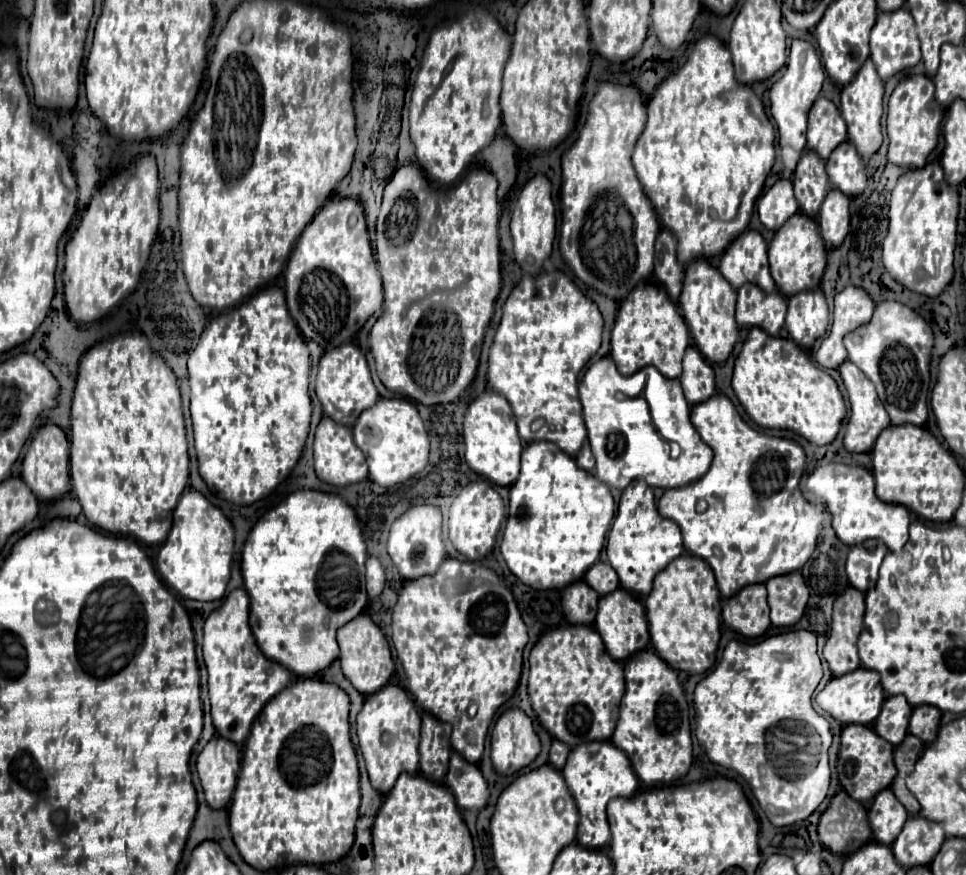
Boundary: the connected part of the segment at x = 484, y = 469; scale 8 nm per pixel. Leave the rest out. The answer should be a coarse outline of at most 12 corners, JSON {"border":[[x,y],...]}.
{"border":[[485,391],[463,421],[465,461],[499,487],[523,445],[505,397]]}

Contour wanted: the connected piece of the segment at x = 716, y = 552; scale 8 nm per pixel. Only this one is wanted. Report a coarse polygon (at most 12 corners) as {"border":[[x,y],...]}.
{"border":[[725,395],[691,409],[709,471],[659,515],[723,597],[799,571],[823,507],[805,453]]}

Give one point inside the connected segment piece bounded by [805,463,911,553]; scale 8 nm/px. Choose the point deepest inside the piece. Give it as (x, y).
(858, 514)

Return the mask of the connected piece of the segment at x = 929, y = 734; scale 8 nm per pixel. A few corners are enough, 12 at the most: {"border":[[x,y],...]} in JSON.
{"border":[[931,705],[915,707],[909,733],[925,745],[937,739],[941,711]]}

